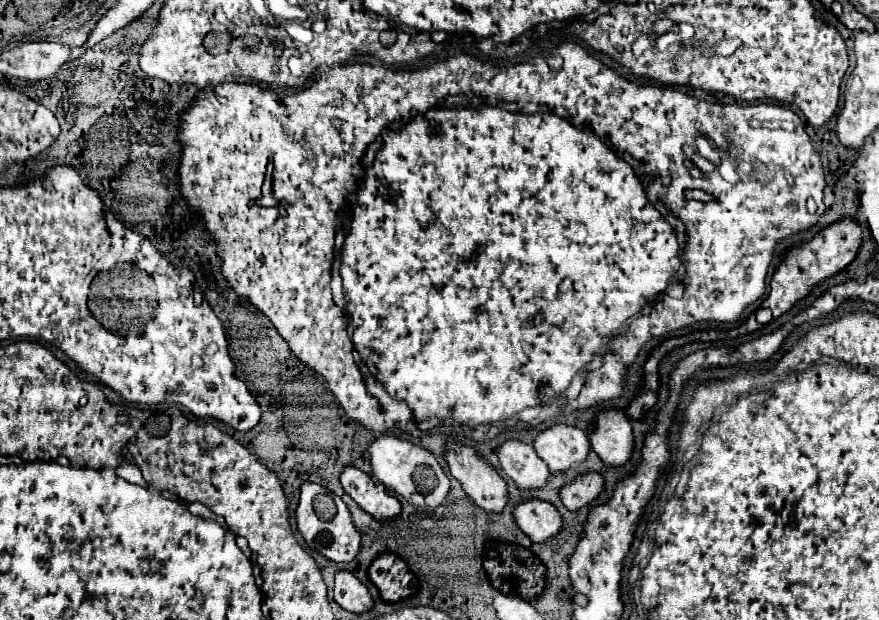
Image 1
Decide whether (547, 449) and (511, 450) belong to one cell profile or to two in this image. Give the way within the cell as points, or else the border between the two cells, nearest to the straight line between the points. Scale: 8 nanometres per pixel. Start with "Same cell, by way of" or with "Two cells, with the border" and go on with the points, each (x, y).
Two cells, with the border (533, 445), (534, 449), (536, 450), (536, 453), (540, 456), (540, 459), (542, 459), (542, 461), (546, 463), (548, 469), (553, 474)

